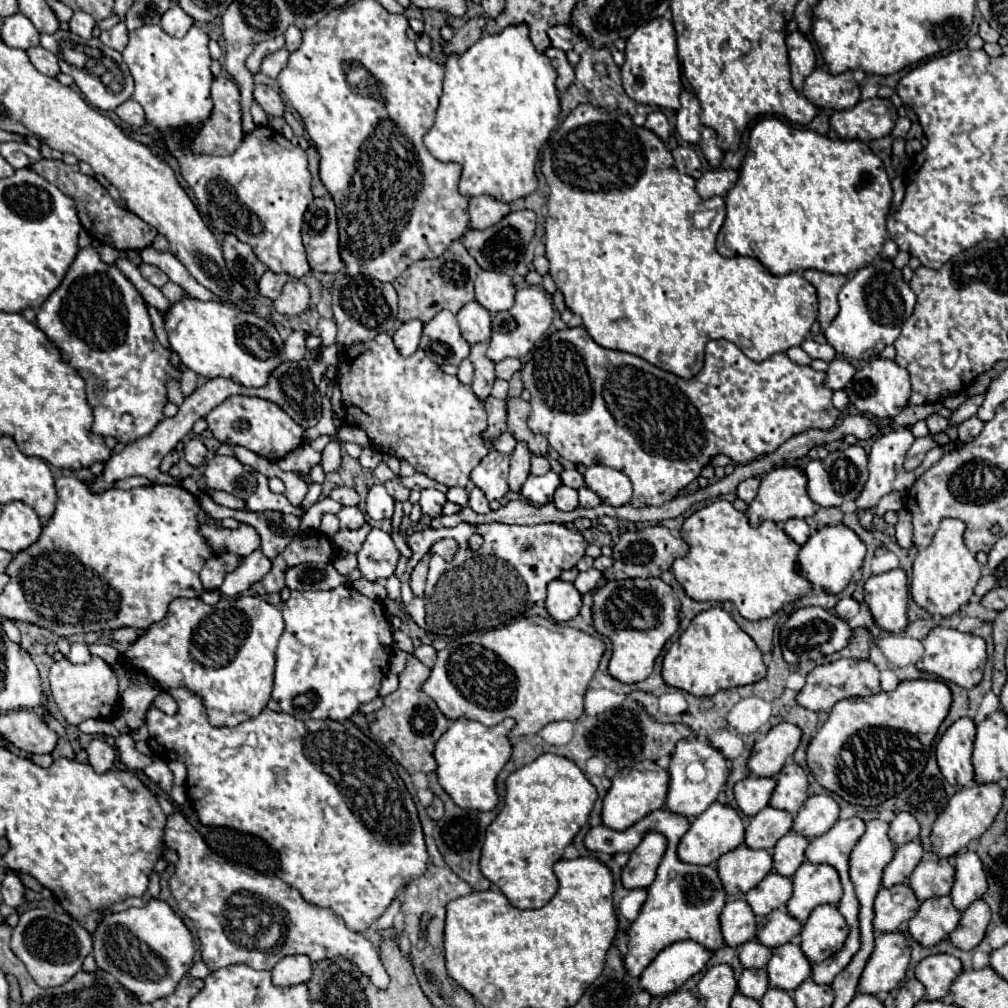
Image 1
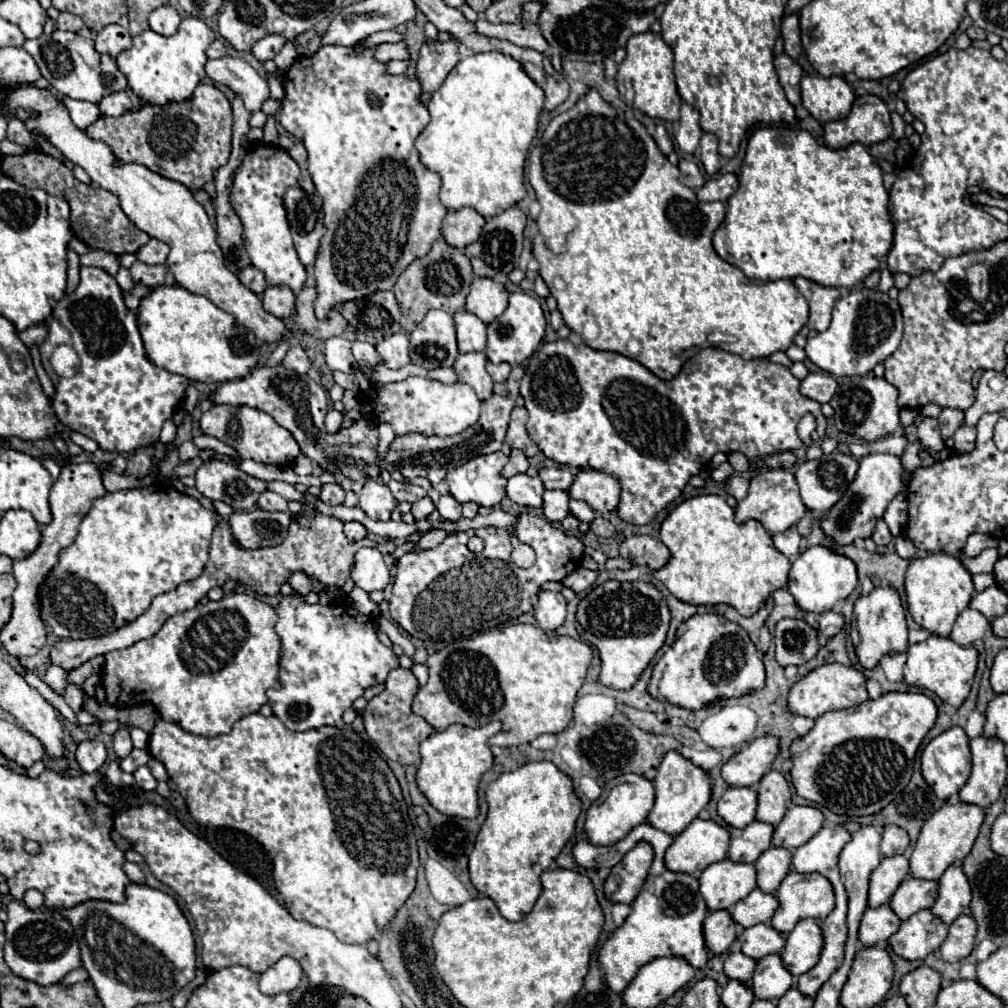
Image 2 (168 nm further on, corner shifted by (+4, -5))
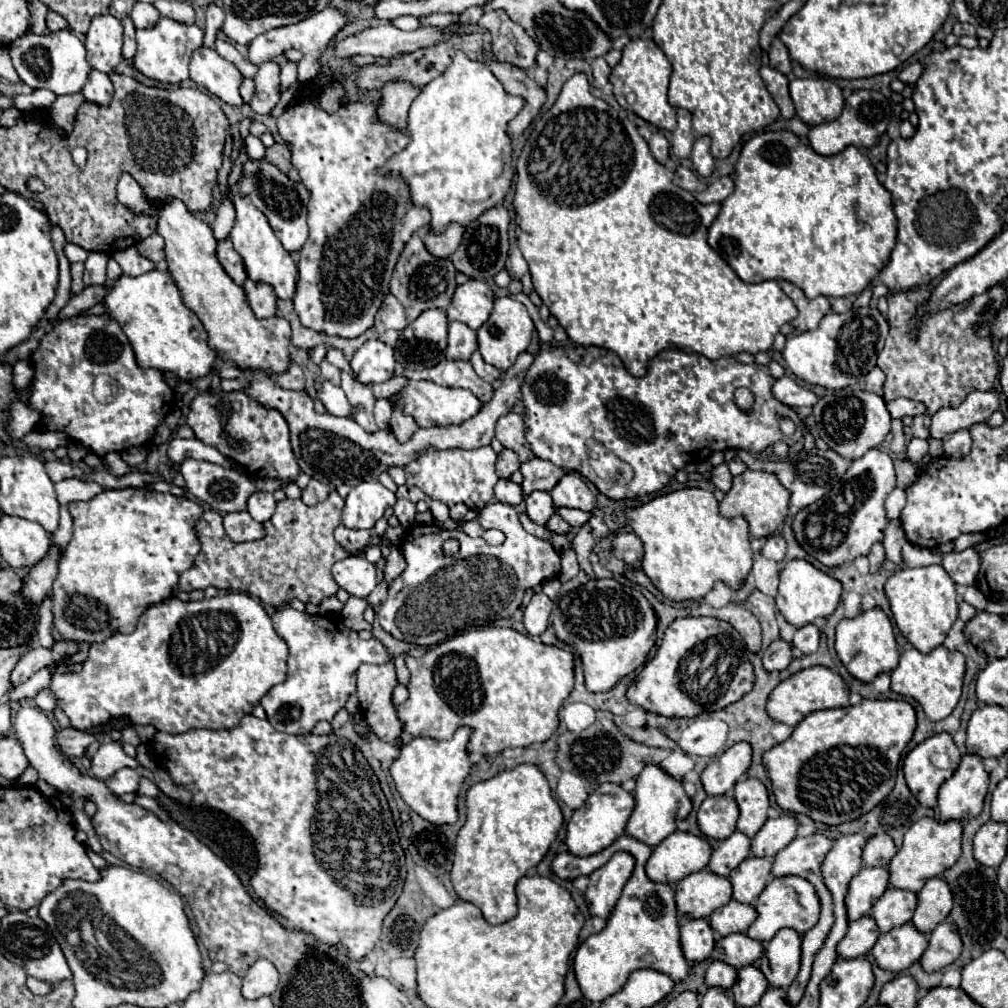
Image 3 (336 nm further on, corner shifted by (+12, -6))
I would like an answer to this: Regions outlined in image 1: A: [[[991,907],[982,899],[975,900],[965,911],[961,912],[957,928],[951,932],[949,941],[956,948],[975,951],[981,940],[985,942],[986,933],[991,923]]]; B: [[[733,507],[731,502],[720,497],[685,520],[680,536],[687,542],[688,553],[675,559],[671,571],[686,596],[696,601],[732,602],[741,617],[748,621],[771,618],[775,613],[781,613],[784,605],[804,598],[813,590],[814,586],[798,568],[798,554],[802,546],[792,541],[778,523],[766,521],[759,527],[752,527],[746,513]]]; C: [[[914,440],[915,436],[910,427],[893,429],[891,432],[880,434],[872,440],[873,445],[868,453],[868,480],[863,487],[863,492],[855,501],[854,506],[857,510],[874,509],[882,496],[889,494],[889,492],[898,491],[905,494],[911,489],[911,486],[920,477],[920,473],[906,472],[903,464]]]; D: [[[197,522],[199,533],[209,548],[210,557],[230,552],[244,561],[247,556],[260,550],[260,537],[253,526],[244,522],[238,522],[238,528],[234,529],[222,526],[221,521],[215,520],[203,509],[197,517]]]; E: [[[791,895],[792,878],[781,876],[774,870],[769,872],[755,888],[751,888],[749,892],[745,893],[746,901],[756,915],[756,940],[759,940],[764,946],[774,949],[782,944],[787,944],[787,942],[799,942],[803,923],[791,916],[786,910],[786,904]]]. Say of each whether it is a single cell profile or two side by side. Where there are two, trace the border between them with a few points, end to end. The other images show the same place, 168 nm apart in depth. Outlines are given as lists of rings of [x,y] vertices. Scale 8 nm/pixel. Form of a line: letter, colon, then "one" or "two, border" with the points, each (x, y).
A: one
B: one
C: one
D: one
E: two, border (785, 907), (778, 907), (765, 915), (756, 917)

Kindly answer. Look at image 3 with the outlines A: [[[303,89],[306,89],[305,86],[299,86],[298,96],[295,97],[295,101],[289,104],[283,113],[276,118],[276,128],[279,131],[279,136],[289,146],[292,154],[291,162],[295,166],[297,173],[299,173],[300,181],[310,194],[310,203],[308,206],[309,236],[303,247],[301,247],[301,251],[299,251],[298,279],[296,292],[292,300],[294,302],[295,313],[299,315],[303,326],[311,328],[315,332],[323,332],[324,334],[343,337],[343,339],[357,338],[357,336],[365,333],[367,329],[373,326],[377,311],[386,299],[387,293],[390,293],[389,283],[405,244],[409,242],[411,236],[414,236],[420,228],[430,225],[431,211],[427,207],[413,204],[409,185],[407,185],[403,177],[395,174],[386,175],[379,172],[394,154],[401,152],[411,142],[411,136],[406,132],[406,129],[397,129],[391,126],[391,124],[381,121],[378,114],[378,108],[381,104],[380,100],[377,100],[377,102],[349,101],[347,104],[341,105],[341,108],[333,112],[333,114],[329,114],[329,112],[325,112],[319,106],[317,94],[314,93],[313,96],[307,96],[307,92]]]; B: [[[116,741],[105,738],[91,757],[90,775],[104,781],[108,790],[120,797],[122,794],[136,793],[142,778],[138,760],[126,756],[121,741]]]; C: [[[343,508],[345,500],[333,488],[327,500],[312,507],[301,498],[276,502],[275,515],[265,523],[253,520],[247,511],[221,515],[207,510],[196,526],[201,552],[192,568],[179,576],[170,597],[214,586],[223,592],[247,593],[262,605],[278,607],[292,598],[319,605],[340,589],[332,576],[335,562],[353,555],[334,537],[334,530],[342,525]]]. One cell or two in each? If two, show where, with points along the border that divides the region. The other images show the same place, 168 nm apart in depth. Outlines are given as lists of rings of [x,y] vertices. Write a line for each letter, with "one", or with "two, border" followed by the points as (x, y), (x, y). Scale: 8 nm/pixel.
A: one
B: two, border (137, 769), (127, 766), (121, 767), (104, 781)
C: two, border (222, 515), (224, 533), (232, 541), (236, 542), (261, 539), (265, 534), (264, 523)

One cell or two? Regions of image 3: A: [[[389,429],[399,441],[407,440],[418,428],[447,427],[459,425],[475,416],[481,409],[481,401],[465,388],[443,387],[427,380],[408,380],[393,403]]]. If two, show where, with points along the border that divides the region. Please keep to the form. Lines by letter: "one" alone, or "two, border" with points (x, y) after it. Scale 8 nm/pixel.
A: two, border (394, 405), (404, 414), (409, 415), (419, 426)

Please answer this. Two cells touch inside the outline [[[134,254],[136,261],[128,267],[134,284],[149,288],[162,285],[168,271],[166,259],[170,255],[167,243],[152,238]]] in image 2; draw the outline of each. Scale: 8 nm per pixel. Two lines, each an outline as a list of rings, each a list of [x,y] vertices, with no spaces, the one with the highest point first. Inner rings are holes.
[[[152,238],[134,254],[136,260],[148,265],[166,264],[167,256],[170,255],[170,248],[167,243]]]
[[[136,260],[131,267],[128,267],[128,271],[134,284],[152,288],[164,283],[168,268],[166,264],[148,265]]]

